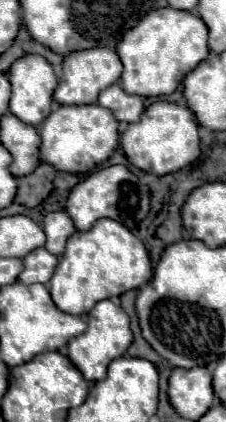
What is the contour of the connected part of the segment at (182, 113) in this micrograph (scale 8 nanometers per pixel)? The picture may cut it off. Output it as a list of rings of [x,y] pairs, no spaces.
[[[154,102],[142,112],[140,122],[128,124],[122,134],[122,150],[130,164],[144,172],[156,176],[176,172],[182,166],[194,162],[200,154],[198,124],[186,106],[178,106],[174,102]]]

